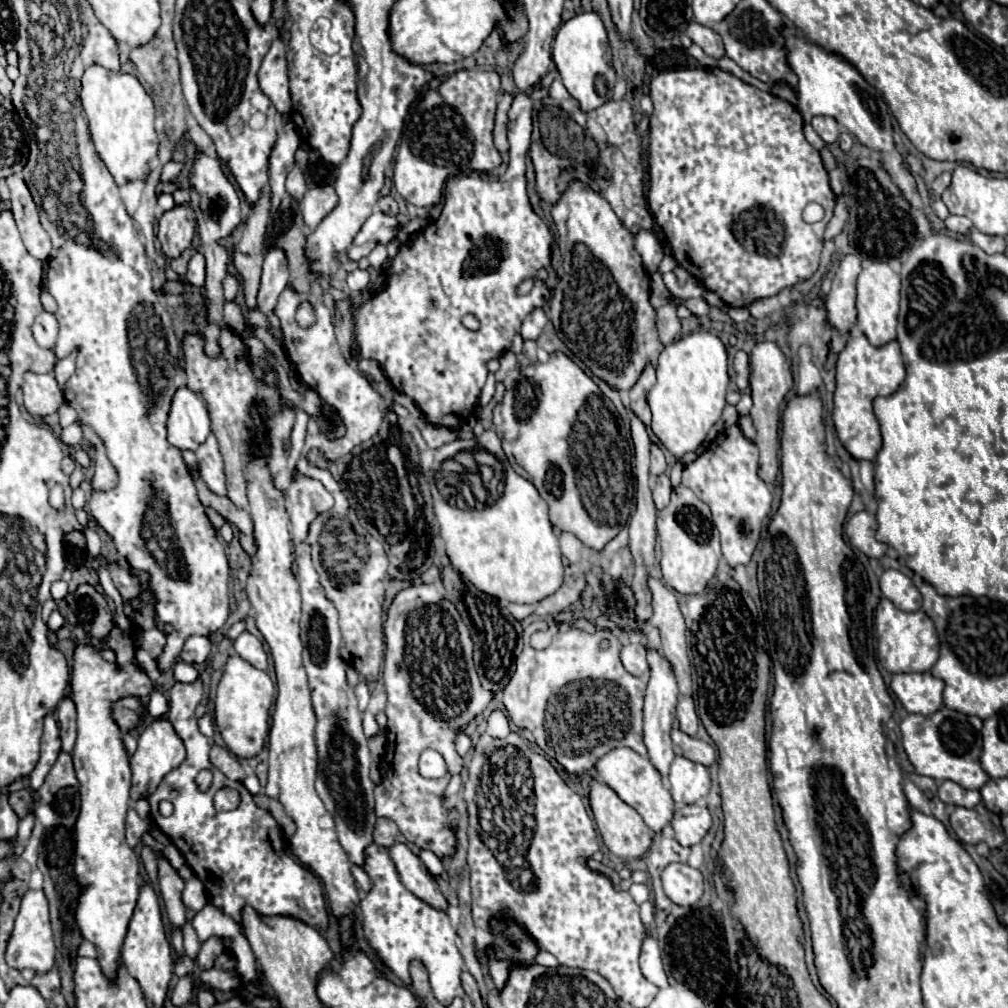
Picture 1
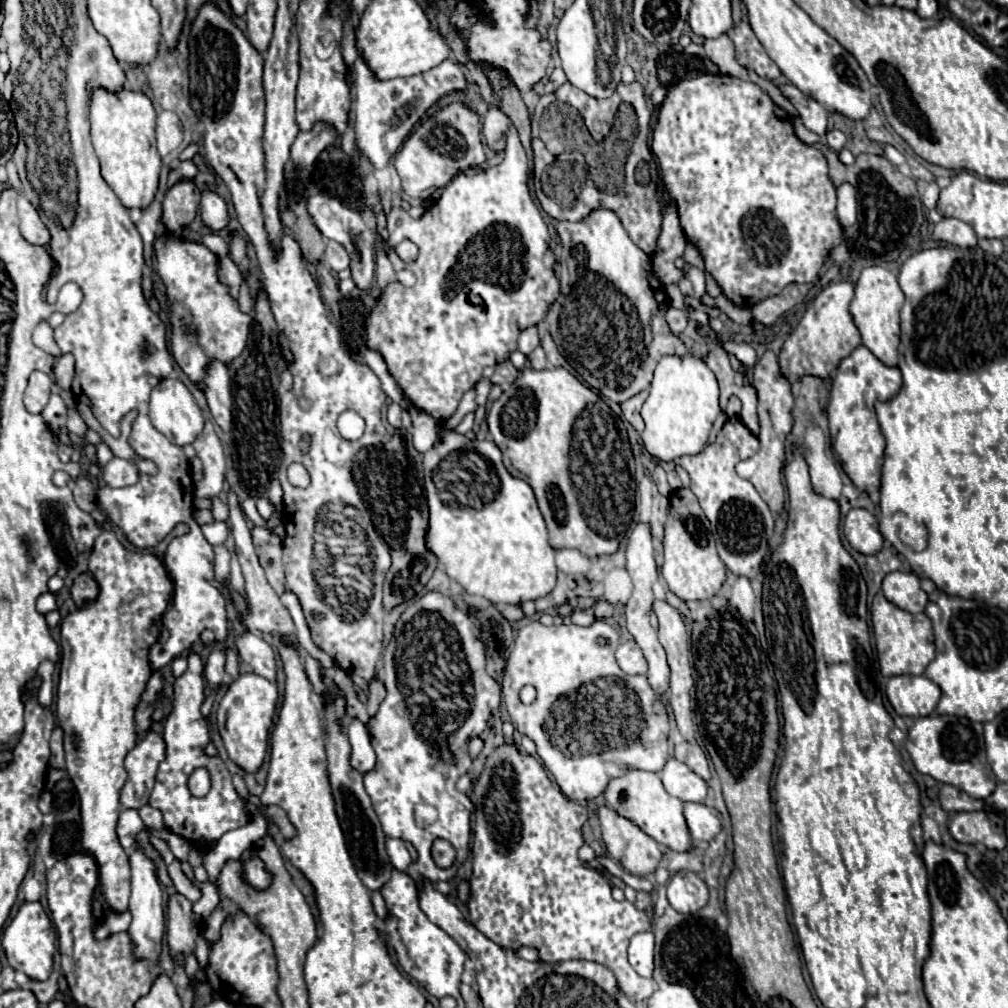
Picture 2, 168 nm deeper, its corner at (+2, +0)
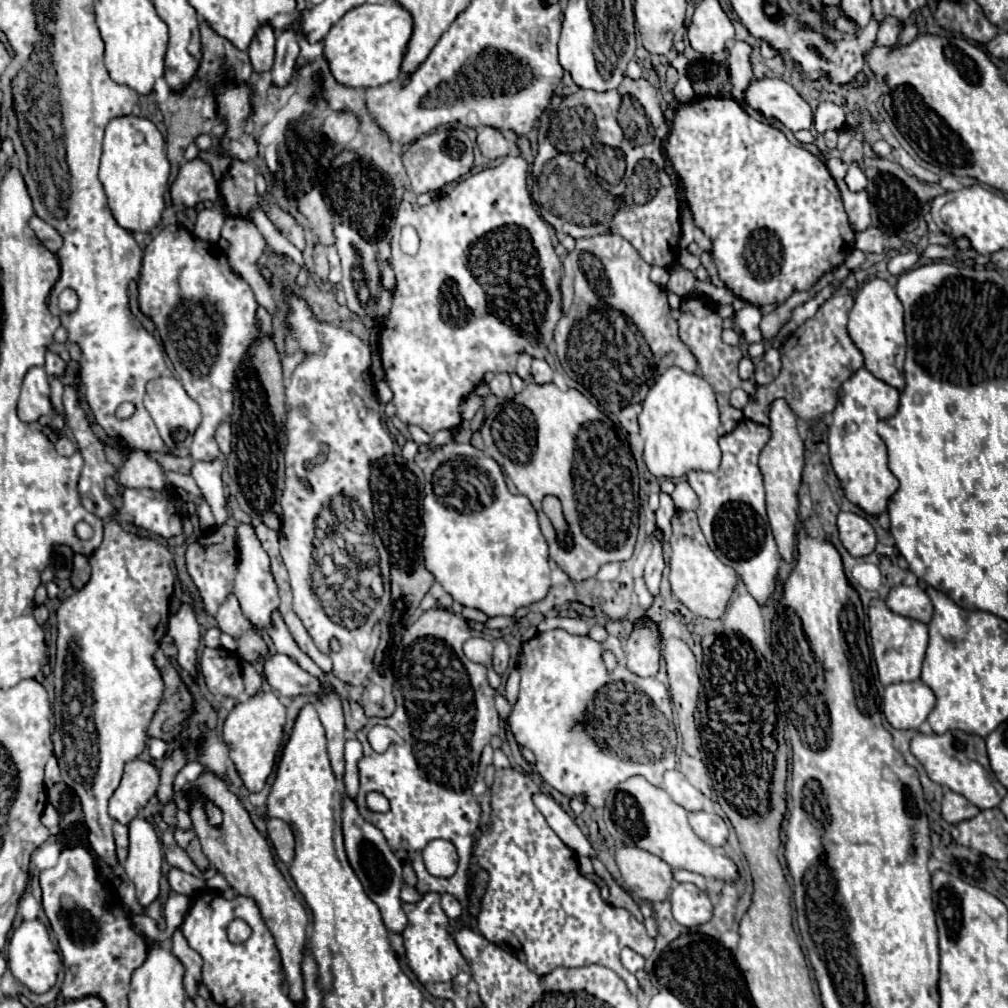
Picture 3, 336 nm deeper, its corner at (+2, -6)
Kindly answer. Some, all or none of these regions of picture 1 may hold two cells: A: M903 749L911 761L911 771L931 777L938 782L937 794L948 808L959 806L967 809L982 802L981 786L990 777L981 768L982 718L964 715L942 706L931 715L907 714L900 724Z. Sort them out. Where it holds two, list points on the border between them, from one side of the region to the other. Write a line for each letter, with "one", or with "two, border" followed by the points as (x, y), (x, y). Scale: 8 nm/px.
A: two, border (938, 782), (946, 779), (954, 780), (965, 788), (979, 790)

